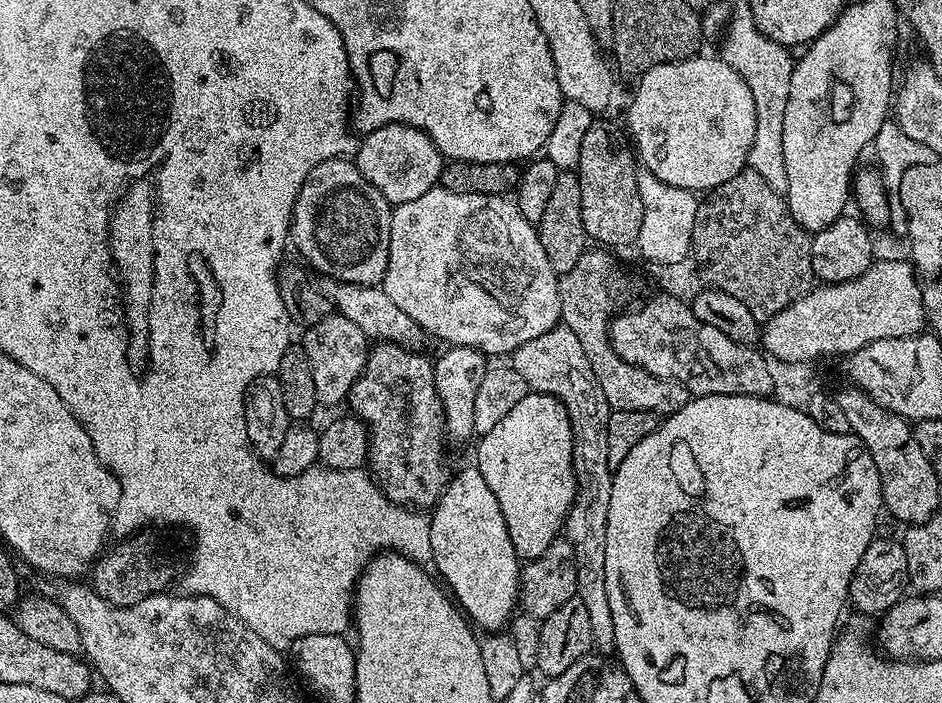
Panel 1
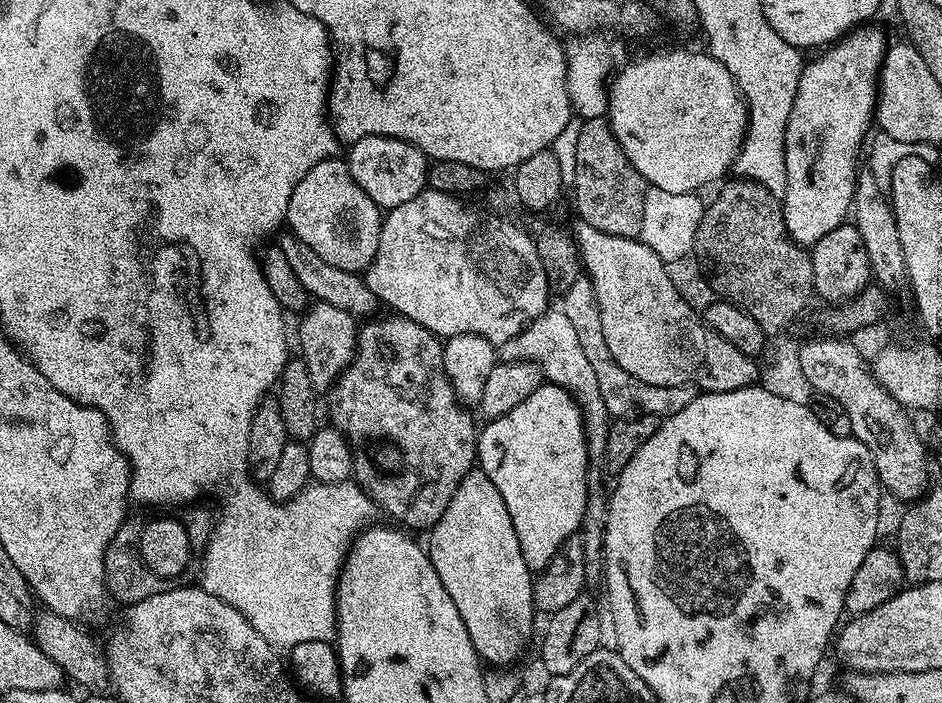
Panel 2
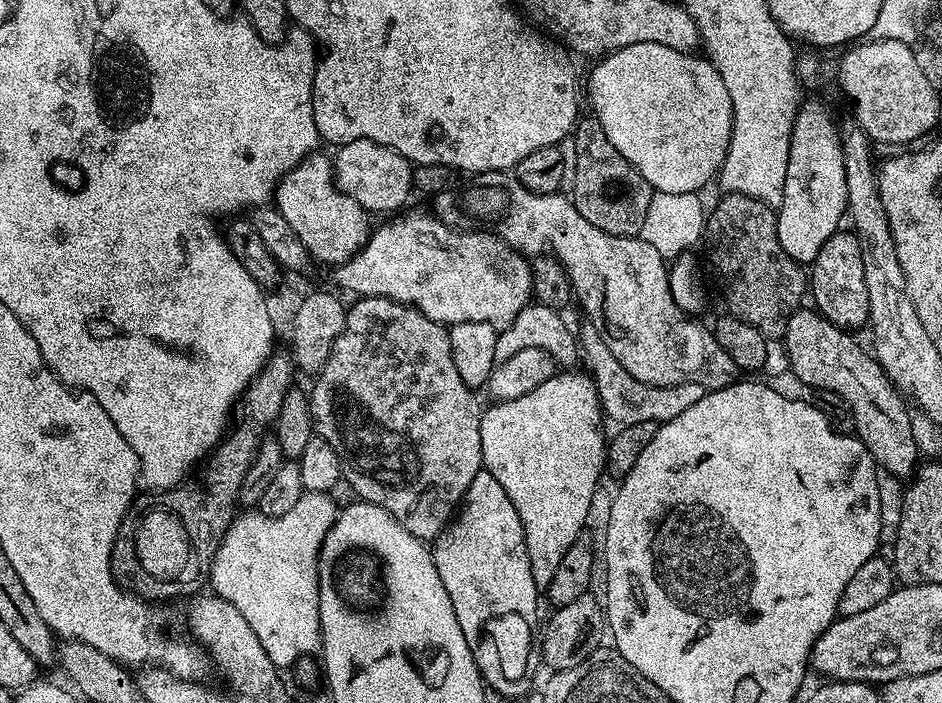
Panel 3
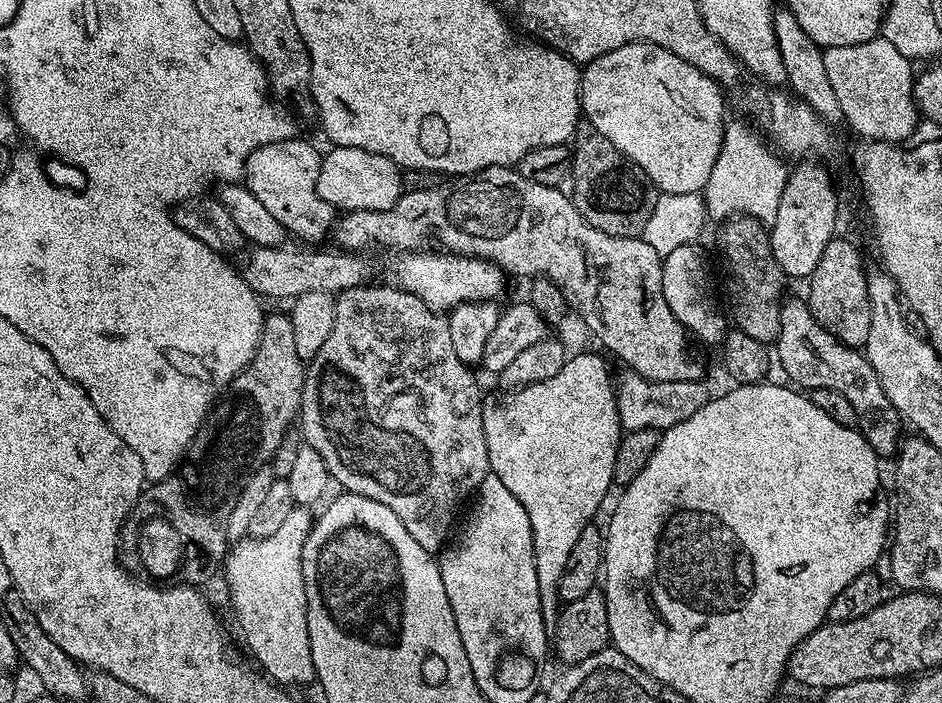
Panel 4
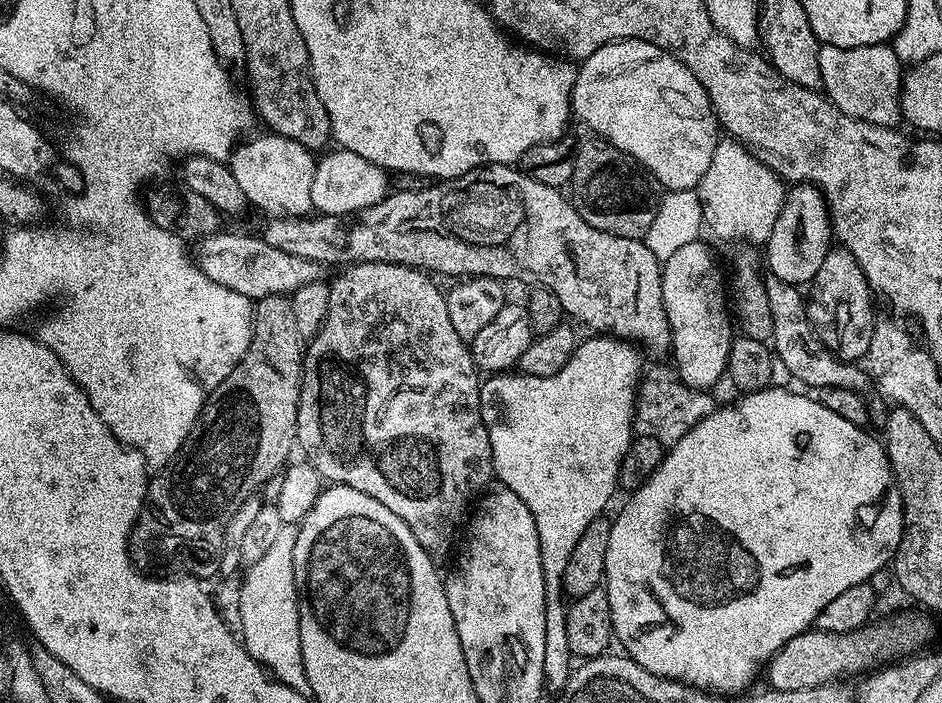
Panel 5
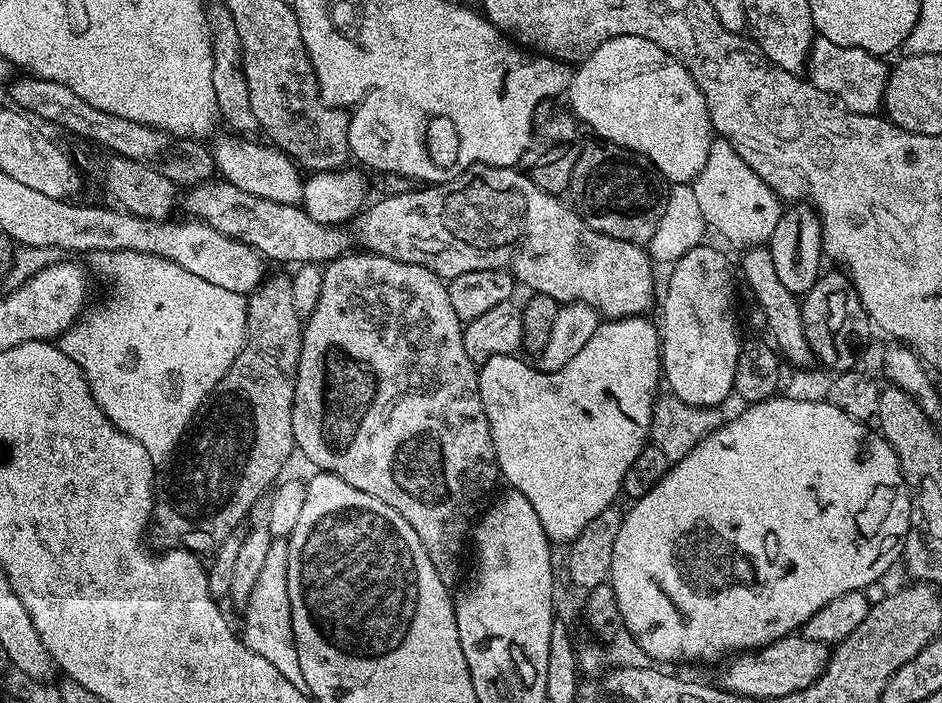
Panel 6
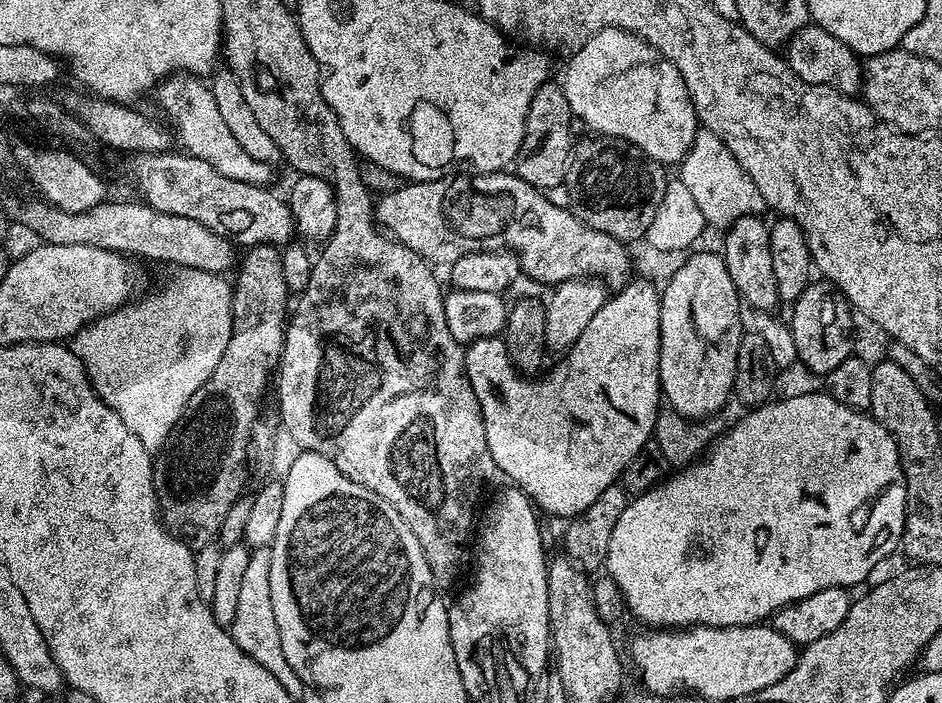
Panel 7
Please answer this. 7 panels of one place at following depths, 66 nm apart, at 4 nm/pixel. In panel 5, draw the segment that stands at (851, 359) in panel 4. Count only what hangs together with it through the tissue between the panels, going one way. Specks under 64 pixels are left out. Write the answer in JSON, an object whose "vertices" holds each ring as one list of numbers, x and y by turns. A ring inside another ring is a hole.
{"vertices":[[768,274,763,277,766,298,770,302,770,314,774,314,774,334,770,344,777,361,784,363,784,368,796,380,809,384,813,390,821,388,850,388,864,390,870,380,865,369,859,363,840,360,825,346,820,335,808,321,806,300,801,289,794,284,787,284,777,276]]}

